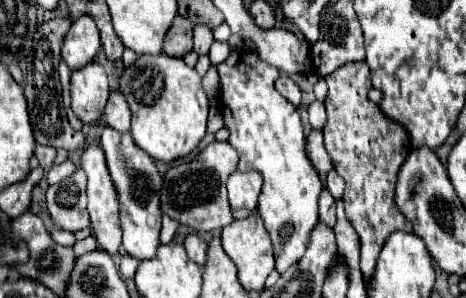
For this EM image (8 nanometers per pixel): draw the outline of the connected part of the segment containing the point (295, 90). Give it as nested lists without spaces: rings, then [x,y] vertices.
[[[278,79],[278,81],[276,81],[276,89],[278,89],[278,93],[280,93],[282,97],[286,97],[294,107],[300,105],[300,97],[302,97],[302,93],[300,93],[300,87],[298,87],[294,81]]]

